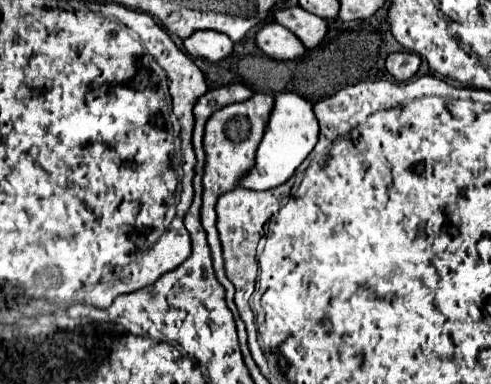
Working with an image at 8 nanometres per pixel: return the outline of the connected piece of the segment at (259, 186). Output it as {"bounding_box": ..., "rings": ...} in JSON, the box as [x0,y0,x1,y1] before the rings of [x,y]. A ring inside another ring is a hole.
{"bounding_box":[239,92,319,190],"rings":[[[291,92],[275,94],[275,104],[273,104],[267,128],[265,128],[263,140],[255,154],[255,164],[249,170],[249,174],[239,178],[239,186],[247,190],[271,190],[275,186],[285,184],[293,176],[297,166],[315,148],[317,134],[319,134],[319,124],[317,124],[311,104],[305,98],[301,98],[299,94],[291,94]]]}

